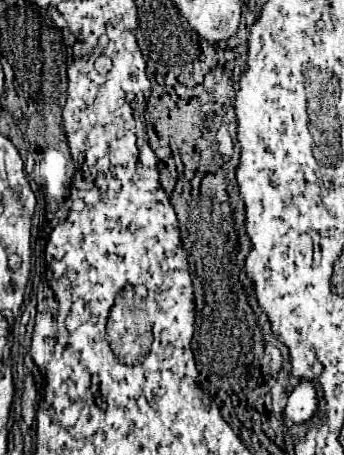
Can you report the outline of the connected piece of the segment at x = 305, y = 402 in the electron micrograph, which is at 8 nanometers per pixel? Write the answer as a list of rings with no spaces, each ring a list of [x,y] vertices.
[[[302,379],[292,389],[292,393],[288,395],[284,413],[286,413],[286,419],[290,419],[292,423],[306,423],[306,421],[310,421],[314,417],[316,407],[318,407],[316,387],[314,387],[312,381]]]

